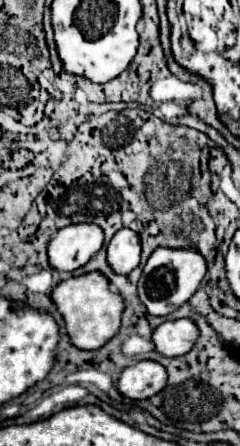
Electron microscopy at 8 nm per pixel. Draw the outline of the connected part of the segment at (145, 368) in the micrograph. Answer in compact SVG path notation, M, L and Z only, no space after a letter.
M137 361L137 365L121 371L117 389L121 395L141 401L157 395L167 383L167 371L155 361Z

